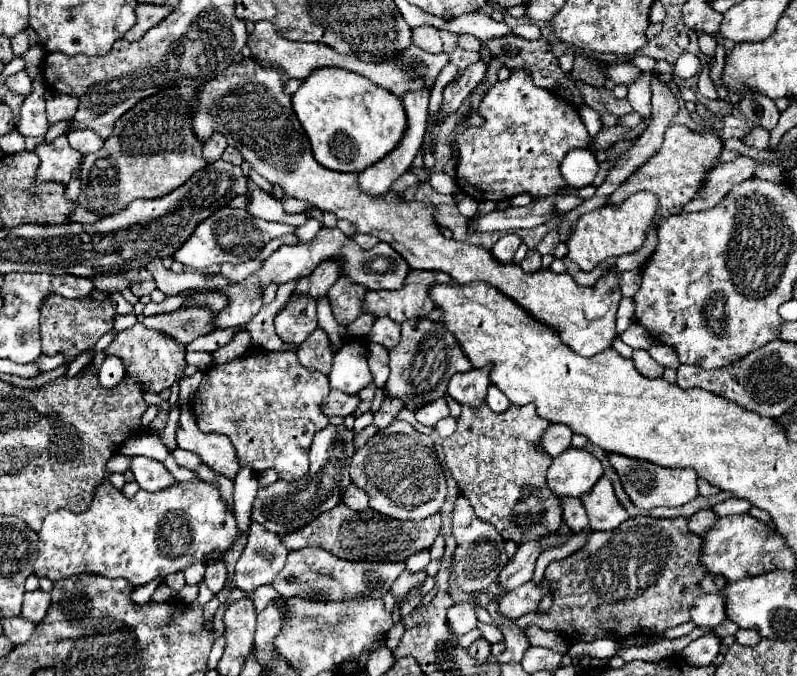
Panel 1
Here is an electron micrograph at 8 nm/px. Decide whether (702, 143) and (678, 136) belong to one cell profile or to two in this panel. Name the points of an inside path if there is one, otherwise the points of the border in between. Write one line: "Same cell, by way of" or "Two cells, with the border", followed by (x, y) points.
Same cell, by way of (690, 141)

